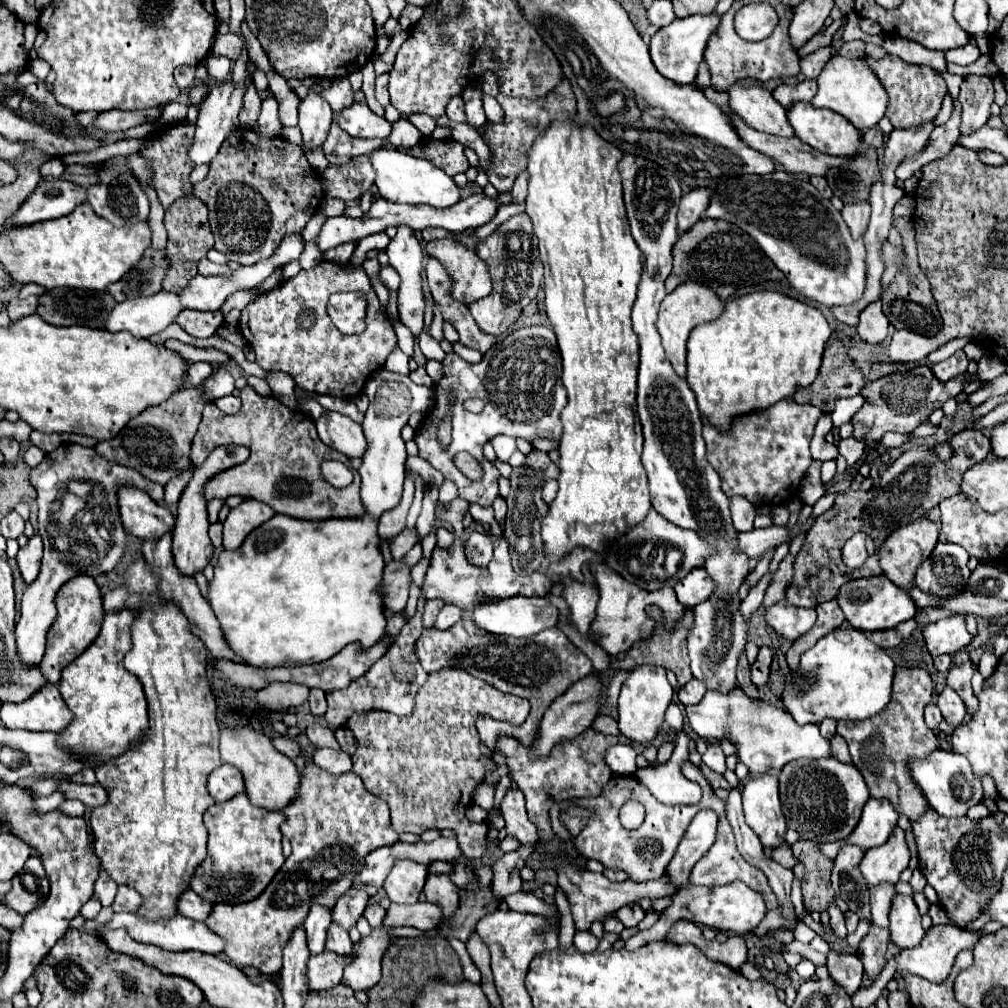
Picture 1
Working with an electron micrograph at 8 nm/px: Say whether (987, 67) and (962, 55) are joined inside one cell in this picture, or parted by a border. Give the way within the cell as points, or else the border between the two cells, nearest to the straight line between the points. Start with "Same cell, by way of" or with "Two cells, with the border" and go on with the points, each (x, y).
Two cells, with the border (961, 67), (966, 67), (972, 63), (975, 63), (982, 55), (982, 53)

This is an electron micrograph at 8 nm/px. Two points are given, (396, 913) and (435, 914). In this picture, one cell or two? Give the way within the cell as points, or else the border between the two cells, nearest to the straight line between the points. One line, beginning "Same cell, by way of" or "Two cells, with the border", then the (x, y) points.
Same cell, by way of (416, 910)

